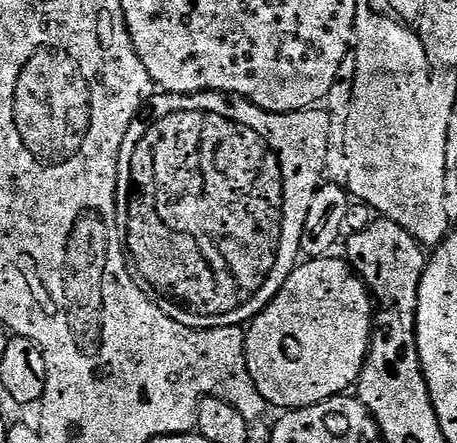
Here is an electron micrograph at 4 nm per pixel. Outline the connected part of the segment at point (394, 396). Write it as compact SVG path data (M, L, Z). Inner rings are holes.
M376 218L373 224L366 225L361 232L356 232L349 238L346 259L352 271L363 280L374 301L372 338L368 346L368 357L360 371L360 379L354 385L355 395L361 404L366 405L371 416L375 412L436 412L420 365L420 351L416 348L416 303L426 263L425 249L393 220Z

